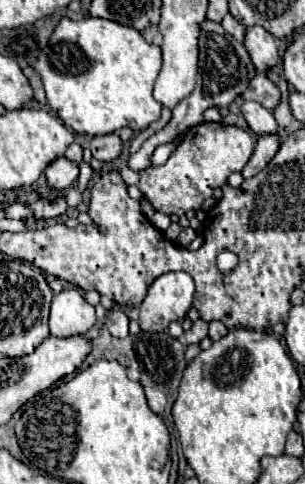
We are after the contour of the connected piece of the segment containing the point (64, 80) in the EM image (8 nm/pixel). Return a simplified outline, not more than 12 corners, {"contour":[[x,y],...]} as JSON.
{"contour":[[62,18],[34,70],[88,136],[160,118],[160,48]]}

